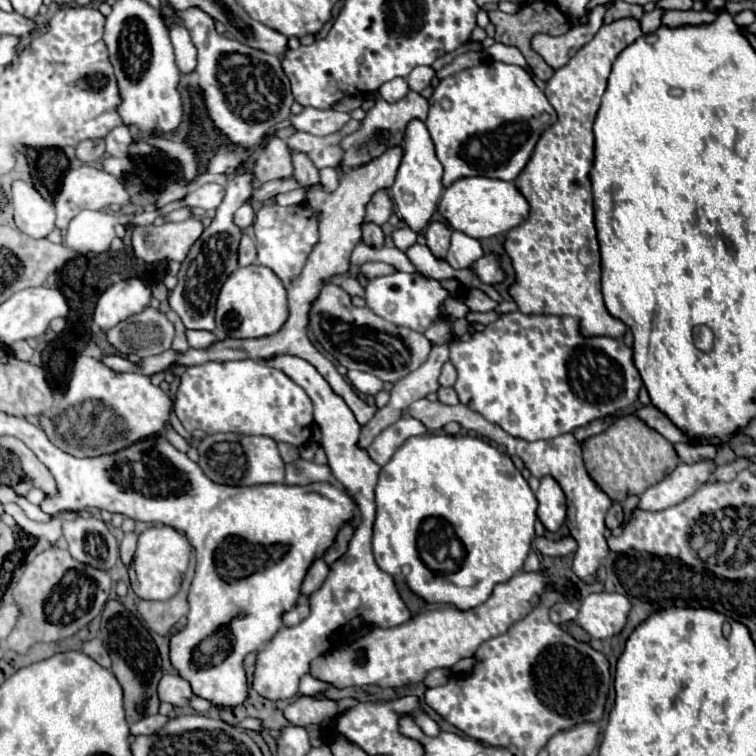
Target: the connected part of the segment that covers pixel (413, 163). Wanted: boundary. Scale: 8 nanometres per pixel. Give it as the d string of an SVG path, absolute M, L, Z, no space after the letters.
M411 119L405 131L405 141L403 141L403 159L393 183L393 193L395 193L395 215L403 219L413 231L421 231L423 227L429 225L431 215L437 209L437 203L443 195L443 185L441 185L441 175L443 175L443 165L439 163L435 155L435 145L433 139L427 131L427 125L421 119Z

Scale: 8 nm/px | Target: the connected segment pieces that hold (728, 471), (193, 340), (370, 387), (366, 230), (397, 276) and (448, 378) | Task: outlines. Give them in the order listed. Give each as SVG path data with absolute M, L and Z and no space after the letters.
M739 459L739 461L735 461L735 463L729 463L729 465L723 465L723 467L717 467L715 473L713 473L713 481L717 481L717 483L729 483L731 479L735 479L739 467L741 467L741 469L747 467L747 461L745 461L745 459Z
M185 331L189 347L211 347L211 343L219 343L221 339L213 331Z
M349 371L347 373L351 385L363 393L363 395L377 395L381 389L383 389L383 381L377 379L375 375L371 373L365 373L365 371Z
M363 223L363 239L361 241L369 247L383 247L385 237L383 237L381 227L375 223Z
M395 271L385 277L375 277L369 281L365 287L365 301L367 307L377 313L379 317L399 325L399 327L409 327L415 331L425 333L433 321L443 319L443 305L449 299L449 291L441 285L441 281L425 277L421 273L401 273Z
M447 361L447 363L443 365L443 371L441 371L441 377L439 377L439 383L441 383L441 387L453 387L453 385L455 385L455 379L457 379L457 371L455 371L453 363Z

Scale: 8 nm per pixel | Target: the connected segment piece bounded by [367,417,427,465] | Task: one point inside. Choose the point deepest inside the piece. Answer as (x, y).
(389, 440)

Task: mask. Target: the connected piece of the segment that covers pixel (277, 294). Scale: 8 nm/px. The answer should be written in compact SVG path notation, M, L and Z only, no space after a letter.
M263 265L239 267L229 275L225 285L221 287L221 293L217 297L215 321L217 321L215 331L225 337L251 339L273 335L287 321L287 297L283 283L271 269Z

